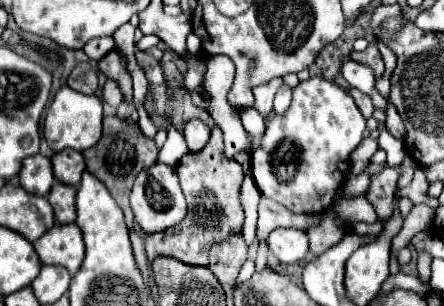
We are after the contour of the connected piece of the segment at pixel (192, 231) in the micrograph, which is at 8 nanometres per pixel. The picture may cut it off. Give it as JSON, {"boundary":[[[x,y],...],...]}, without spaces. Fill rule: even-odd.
{"boundary":[[[220,128],[212,130],[210,142],[206,144],[204,150],[182,156],[182,160],[178,162],[178,178],[182,192],[186,196],[188,212],[182,218],[182,222],[176,224],[174,228],[146,236],[148,260],[154,260],[156,254],[162,254],[162,256],[178,258],[184,264],[208,266],[208,256],[202,252],[204,244],[214,242],[218,238],[218,230],[224,230],[226,234],[240,232],[244,224],[244,210],[238,198],[244,180],[244,170],[234,158],[228,158],[224,154],[224,140]],[[218,218],[236,218],[236,226],[208,226],[208,224],[216,224]]]}

